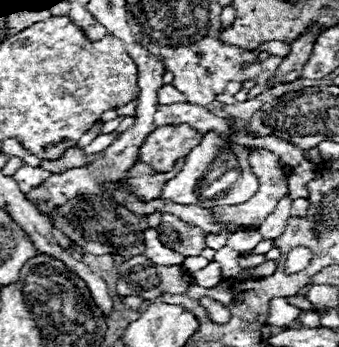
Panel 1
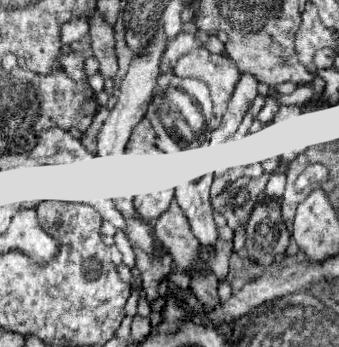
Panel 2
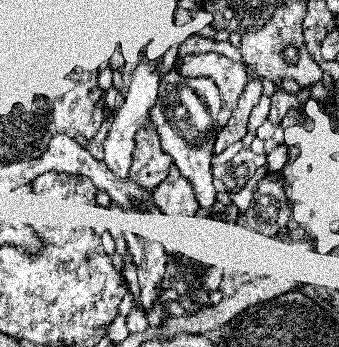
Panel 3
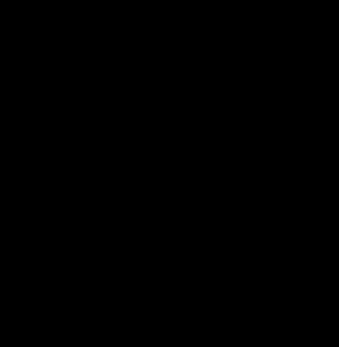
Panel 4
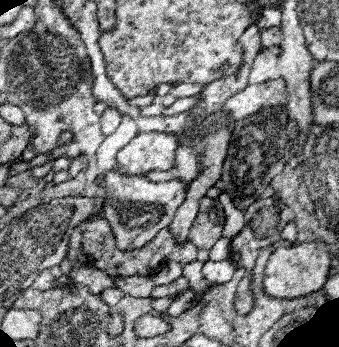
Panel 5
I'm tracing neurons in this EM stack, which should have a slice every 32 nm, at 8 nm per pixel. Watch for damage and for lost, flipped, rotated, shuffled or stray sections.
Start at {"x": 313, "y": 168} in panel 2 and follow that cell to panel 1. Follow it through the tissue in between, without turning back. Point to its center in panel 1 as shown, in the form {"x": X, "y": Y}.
{"x": 219, "y": 314}

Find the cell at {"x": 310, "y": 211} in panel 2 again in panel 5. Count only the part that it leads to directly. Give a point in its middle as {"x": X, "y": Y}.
{"x": 301, "y": 270}

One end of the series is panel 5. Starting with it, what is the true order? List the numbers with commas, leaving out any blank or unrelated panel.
5, 1, 3, 2

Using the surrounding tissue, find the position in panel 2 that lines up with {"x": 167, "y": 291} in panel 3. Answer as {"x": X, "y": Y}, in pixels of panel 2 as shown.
{"x": 173, "y": 291}

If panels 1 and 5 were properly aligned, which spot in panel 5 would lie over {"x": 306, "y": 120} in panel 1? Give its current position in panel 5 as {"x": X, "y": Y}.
{"x": 39, "y": 241}

